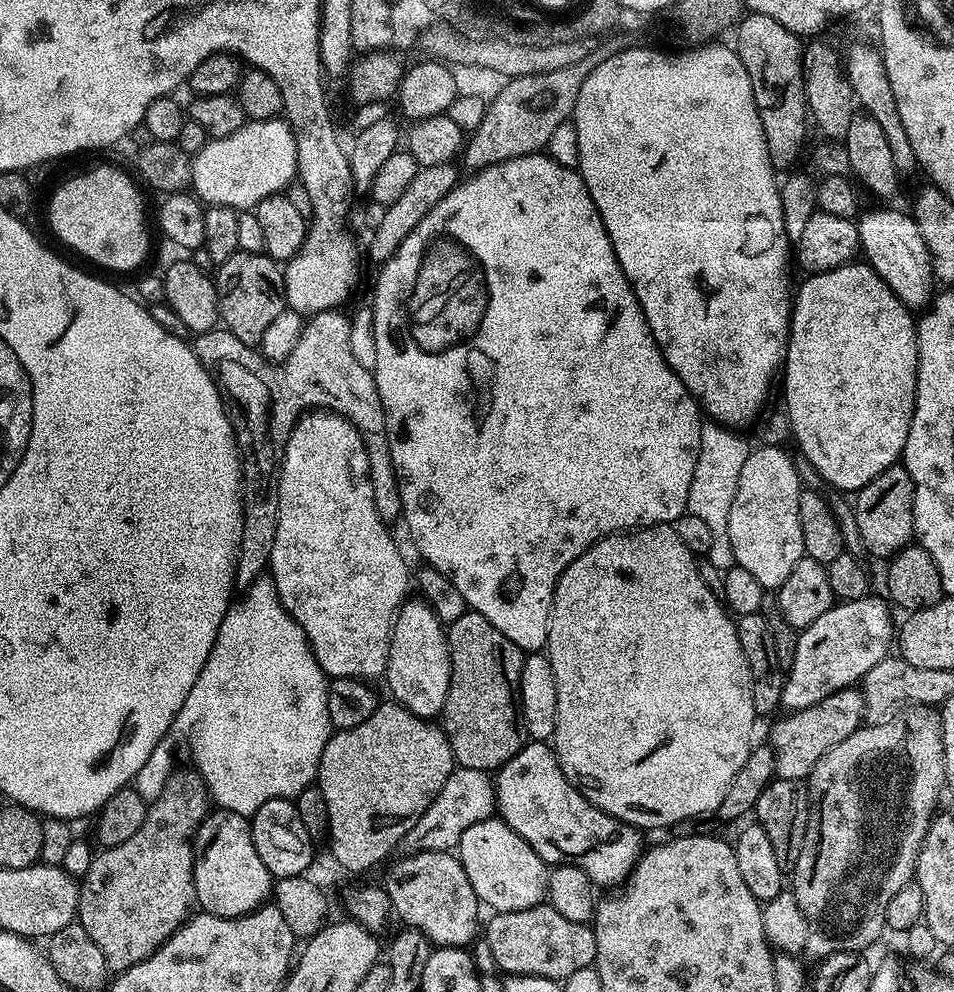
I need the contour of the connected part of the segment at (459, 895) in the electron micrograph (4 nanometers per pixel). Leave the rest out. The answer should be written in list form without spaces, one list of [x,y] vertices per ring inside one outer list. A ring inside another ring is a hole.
[[[451,851],[407,855],[386,881],[393,913],[441,948],[464,948],[482,928],[482,903],[459,859]]]

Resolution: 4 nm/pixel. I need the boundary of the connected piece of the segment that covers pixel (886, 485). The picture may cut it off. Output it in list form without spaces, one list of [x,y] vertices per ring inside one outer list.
[[[902,466],[886,469],[865,488],[855,493],[854,511],[863,551],[891,558],[914,540],[914,482]]]

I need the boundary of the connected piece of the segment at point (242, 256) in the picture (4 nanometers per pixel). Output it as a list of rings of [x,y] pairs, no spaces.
[[[235,252],[233,256],[215,269],[216,292],[220,295],[220,318],[223,327],[232,331],[234,338],[253,346],[272,328],[272,323],[286,312],[284,299],[284,268],[266,254],[258,252]]]

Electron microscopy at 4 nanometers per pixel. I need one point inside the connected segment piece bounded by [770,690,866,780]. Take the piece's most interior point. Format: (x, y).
(798, 740)

